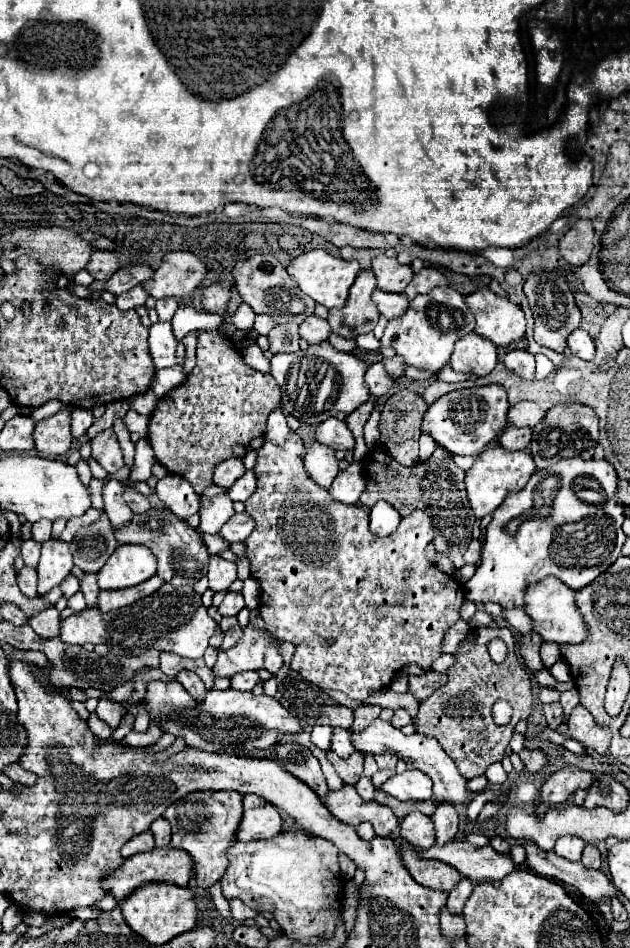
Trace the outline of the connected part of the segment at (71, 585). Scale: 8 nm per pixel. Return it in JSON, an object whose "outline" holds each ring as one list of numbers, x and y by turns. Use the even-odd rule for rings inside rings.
{"outline":[[67,575,59,587,61,587,63,595,69,599,71,595,75,595,79,591,79,579,75,579,75,575]]}

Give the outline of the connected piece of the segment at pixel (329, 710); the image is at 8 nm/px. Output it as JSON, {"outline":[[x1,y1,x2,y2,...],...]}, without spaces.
{"outline":[[281,669,277,673,277,683,281,695,289,701,289,711,293,711,293,715,297,715,305,727,329,725,351,729,353,711,339,705,293,669]]}

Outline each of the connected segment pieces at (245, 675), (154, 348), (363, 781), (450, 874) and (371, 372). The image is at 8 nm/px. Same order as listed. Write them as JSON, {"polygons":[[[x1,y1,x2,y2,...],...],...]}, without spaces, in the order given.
{"polygons":[[[243,671,241,675,233,675,231,679,231,689,237,691,251,691,259,683,259,675,255,671]],[[155,323,149,329,149,351,157,369,173,367,177,363,177,339,171,323]],[[361,777,355,785,353,785,355,789,357,789,357,793,365,799,365,801,371,801,373,799,373,793,375,793,375,785,371,783,371,779,369,777]],[[399,843,397,851,399,851,401,863,411,873,411,877,425,887,431,887,437,891,451,891,457,885,457,881,461,881,461,873,457,869,435,859,431,861,421,859,421,855,417,855,417,851,405,843]],[[378,362,368,367,367,373,365,373,365,383,373,397,383,397,383,395,387,395,389,387,393,385,393,379,385,375,384,364]]]}

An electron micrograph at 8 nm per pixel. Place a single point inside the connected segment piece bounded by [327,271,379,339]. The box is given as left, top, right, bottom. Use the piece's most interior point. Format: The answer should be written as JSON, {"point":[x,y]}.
{"point":[358,316]}

